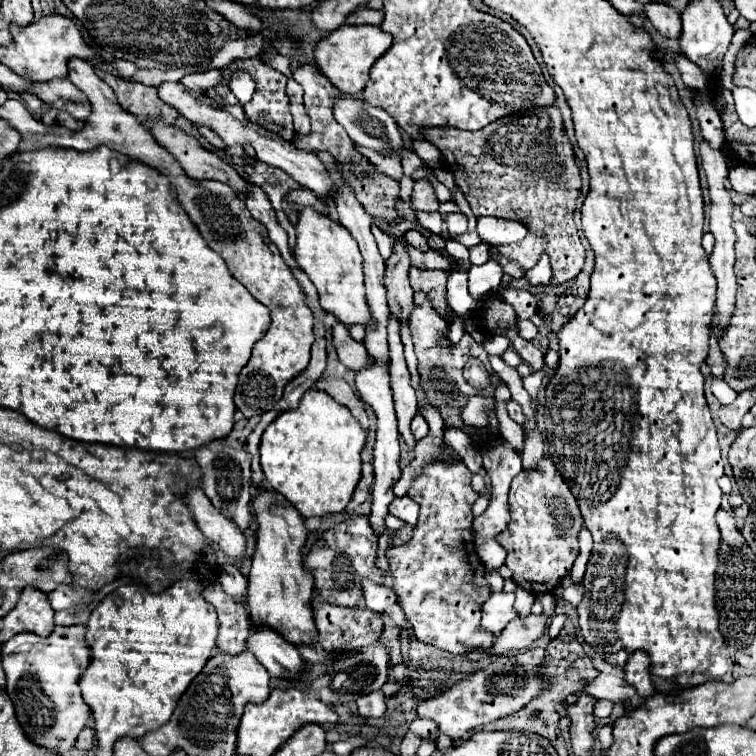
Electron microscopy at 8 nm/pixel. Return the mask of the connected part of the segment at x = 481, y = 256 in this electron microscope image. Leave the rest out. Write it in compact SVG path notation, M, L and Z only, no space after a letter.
M482 241L476 247L470 247L470 263L472 265L484 265L488 261L488 249L490 249L490 245L486 241Z

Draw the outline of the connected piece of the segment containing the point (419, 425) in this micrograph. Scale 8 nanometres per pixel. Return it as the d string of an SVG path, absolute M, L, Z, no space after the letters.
M416 413L414 419L412 419L412 433L414 433L414 437L416 437L416 439L422 439L422 437L428 435L428 431L430 431L428 421L426 421L420 413Z

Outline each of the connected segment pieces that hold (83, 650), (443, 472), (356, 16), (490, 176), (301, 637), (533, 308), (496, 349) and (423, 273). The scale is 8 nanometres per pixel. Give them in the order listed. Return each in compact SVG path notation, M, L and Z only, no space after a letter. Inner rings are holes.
M58 625L48 637L18 633L2 647L6 691L14 703L18 723L32 743L60 755L74 747L78 733L92 721L90 705L82 699L78 685L86 665L90 665L90 649L84 635L86 625Z
M432 463L420 475L416 475L414 485L408 495L420 505L420 521L416 523L414 535L408 543L400 547L390 547L386 551L386 559L390 563L390 575L394 579L394 593L398 597L400 607L410 621L416 639L430 643L438 649L462 655L468 647L490 647L494 635L480 633L480 607L482 601L490 595L490 585L482 585L484 567L474 553L474 537L472 537L472 505L480 497L472 489L472 471L462 463Z
M356 9L346 17L348 25L380 25L384 19L384 11L374 9Z
M544 107L540 111L548 113L550 121L526 121L526 113L522 113L518 119L512 119L510 123L506 119L498 119L492 125L478 131L434 127L426 131L426 139L438 143L440 151L444 151L444 161L450 163L450 169L456 175L456 185L464 191L474 215L518 219L528 227L530 233L540 231L546 235L546 239L538 239L538 244L532 244L530 239L526 239L526 243L502 245L500 253L506 259L516 261L522 267L522 271L528 271L538 263L540 255L546 251L550 255L552 275L556 283L564 283L574 279L584 267L586 249L574 225L576 195L582 187L582 181L576 167L572 143L564 133L562 119L554 111L554 107ZM518 149L530 149L530 167L510 165L506 155L522 157L518 155ZM548 155L550 161L544 161L542 165L542 159L546 159ZM518 169L524 169L526 173L520 173Z
M256 489L256 495L250 503L254 519L258 523L256 531L256 551L252 557L252 569L248 575L248 607L254 623L264 623L278 633L282 633L290 643L314 643L316 627L310 609L310 601L314 595L314 581L310 573L302 567L302 549L306 543L306 527L304 517L296 511L296 507L276 495L272 489Z
M506 288L500 291L500 295L504 297L506 303L510 303L514 307L514 311L518 313L520 319L534 317L542 303L542 295L528 291L528 289Z
M495 335L487 341L481 342L482 347L490 353L490 355L504 355L504 351L510 347L510 341L503 335Z
M410 267L410 285L414 291L424 291L424 295L430 299L434 311L440 317L446 317L448 303L446 303L446 281L450 277L450 271L446 269L418 269Z

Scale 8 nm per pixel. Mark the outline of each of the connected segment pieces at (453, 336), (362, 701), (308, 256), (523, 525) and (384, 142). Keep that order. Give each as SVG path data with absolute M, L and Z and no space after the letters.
M455 316L455 320L453 324L450 326L449 332L450 341L452 344L456 345L457 343L459 343L463 335L469 335L469 333L463 329L463 326L464 319L459 316Z
M374 691L374 693L368 693L368 695L360 697L356 701L356 705L358 705L358 713L362 717L366 717L366 719L382 717L384 711L386 711L386 703L384 703L384 693L382 691Z
M314 207L298 209L296 219L296 247L294 259L302 271L310 277L320 295L320 305L324 311L330 311L344 325L368 325L370 311L366 309L364 299L364 273L362 273L362 255L350 231L340 223L332 221L328 215L318 213Z
M542 459L532 471L522 471L512 481L508 493L510 523L496 537L508 551L506 565L512 571L512 579L530 593L552 591L564 575L570 573L578 557L578 529L582 527L582 515L576 499L550 459Z
M340 95L340 99L334 105L334 117L346 129L346 133L356 145L374 149L386 157L402 157L402 151L406 147L404 147L400 127L394 123L394 119L384 109L366 105L362 99L350 99L350 95Z

